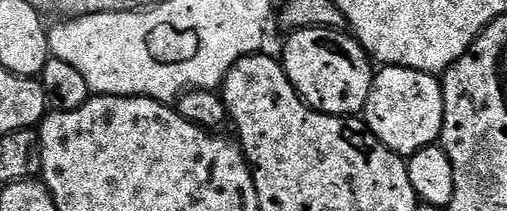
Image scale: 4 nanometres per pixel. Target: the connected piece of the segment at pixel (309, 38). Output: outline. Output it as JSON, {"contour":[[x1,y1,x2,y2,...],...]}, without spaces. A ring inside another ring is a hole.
{"contour":[[309,27,293,32,287,39,280,62,288,81,308,106,324,115,343,117,357,116,365,108,376,71,370,68,372,59,365,46,353,34]]}

